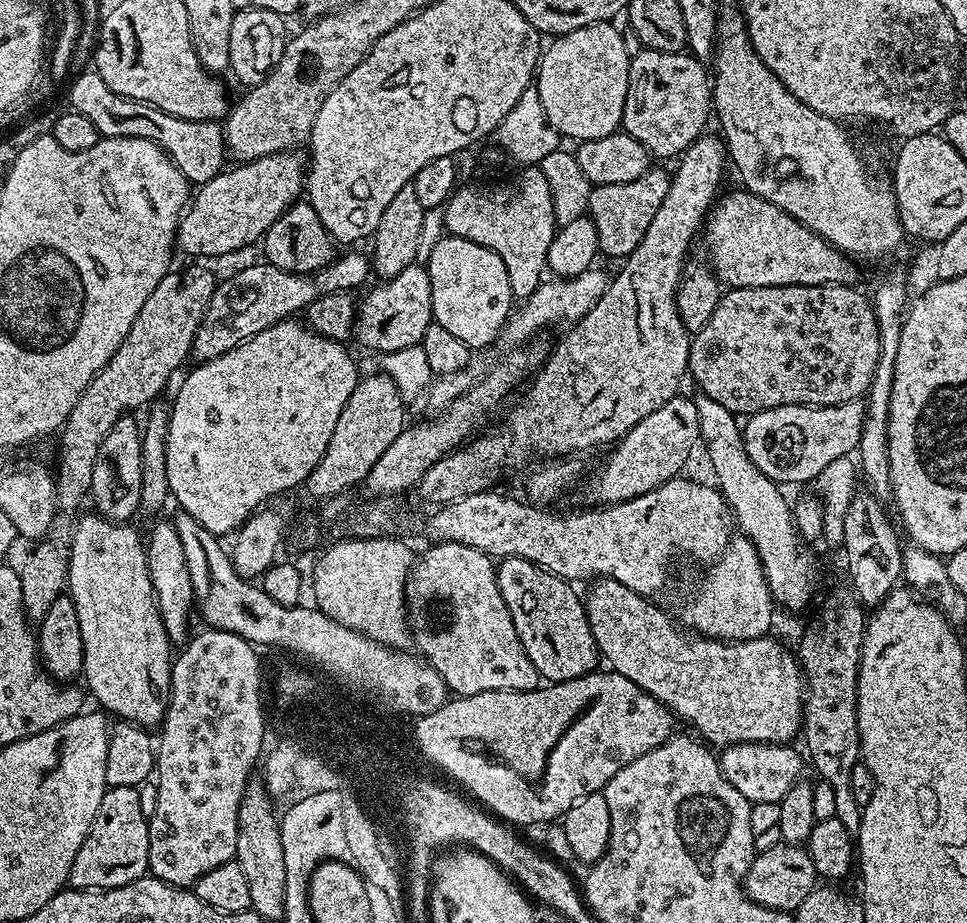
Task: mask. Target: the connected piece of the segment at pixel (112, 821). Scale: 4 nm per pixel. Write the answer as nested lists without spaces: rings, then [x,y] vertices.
[[[109,787],[102,798],[102,806],[98,806],[98,814],[94,814],[90,834],[74,858],[68,884],[85,890],[126,886],[148,872],[149,850],[148,817],[142,814],[139,787]]]

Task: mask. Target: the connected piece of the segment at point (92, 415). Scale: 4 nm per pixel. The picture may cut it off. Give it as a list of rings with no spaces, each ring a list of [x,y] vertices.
[[[208,268],[176,271],[167,272],[162,282],[154,286],[154,294],[150,294],[142,310],[138,310],[138,318],[134,318],[130,334],[122,338],[122,346],[114,350],[110,362],[106,362],[90,386],[82,390],[82,398],[78,398],[74,410],[70,410],[58,433],[60,461],[54,467],[54,479],[56,511],[61,521],[71,521],[89,499],[94,462],[106,434],[110,434],[110,426],[114,426],[118,418],[135,413],[135,408],[143,409],[151,405],[159,397],[156,395],[171,382],[172,375],[183,366],[184,359],[188,360],[192,353],[196,331],[208,312],[208,303],[215,292],[218,276]]]

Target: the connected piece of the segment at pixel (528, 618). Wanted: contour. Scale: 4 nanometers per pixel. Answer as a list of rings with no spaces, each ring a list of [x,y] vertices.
[[[509,556],[499,561],[496,570],[498,590],[502,590],[502,598],[512,615],[514,630],[518,630],[518,638],[534,666],[540,672],[541,677],[548,682],[561,680],[573,680],[582,678],[589,672],[595,672],[598,668],[598,653],[594,634],[590,630],[588,615],[584,613],[583,599],[578,595],[571,583],[555,576],[552,572],[542,570],[537,564],[526,562],[522,558]]]

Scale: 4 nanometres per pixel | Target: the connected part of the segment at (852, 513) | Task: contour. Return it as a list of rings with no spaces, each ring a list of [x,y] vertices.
[[[867,490],[853,496],[850,510],[846,510],[846,534],[842,545],[842,552],[848,555],[851,591],[856,593],[856,599],[868,610],[875,609],[890,595],[892,589],[901,583],[904,571],[904,548],[896,537],[897,525],[888,521],[880,504],[883,503]]]

